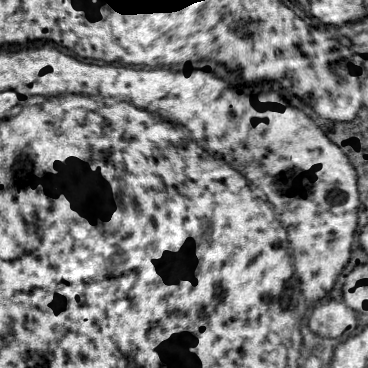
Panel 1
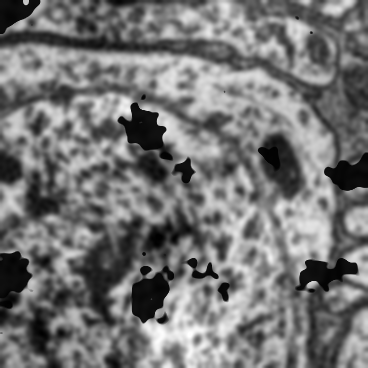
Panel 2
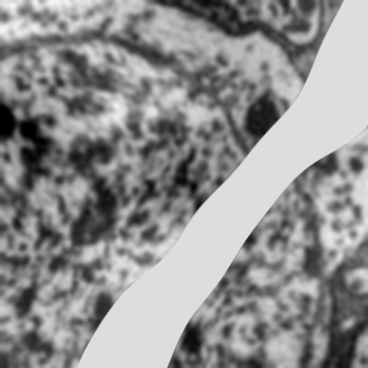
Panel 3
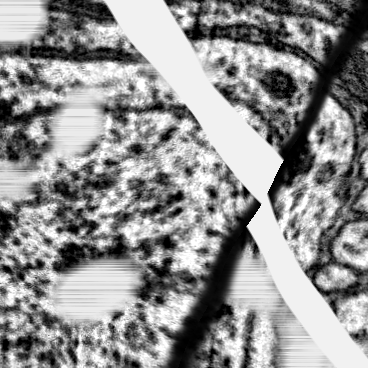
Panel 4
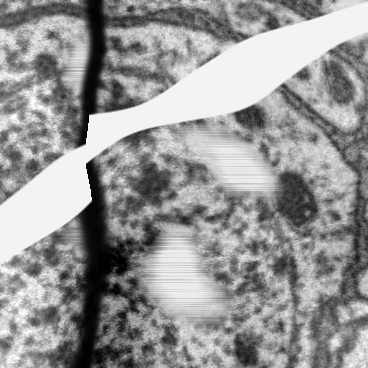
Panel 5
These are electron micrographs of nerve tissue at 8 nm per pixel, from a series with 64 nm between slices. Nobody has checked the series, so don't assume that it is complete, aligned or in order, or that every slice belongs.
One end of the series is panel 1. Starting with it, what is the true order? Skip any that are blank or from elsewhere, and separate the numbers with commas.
1, 3, 2, 5, 4

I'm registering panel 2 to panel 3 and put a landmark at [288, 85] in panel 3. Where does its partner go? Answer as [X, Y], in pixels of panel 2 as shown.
[302, 125]

